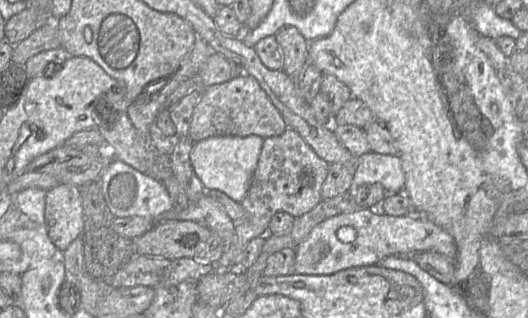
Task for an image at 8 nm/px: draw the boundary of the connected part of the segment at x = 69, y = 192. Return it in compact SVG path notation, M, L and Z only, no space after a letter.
M58 184L47 191L45 221L51 241L60 252L83 234L87 219L83 210L82 189Z

